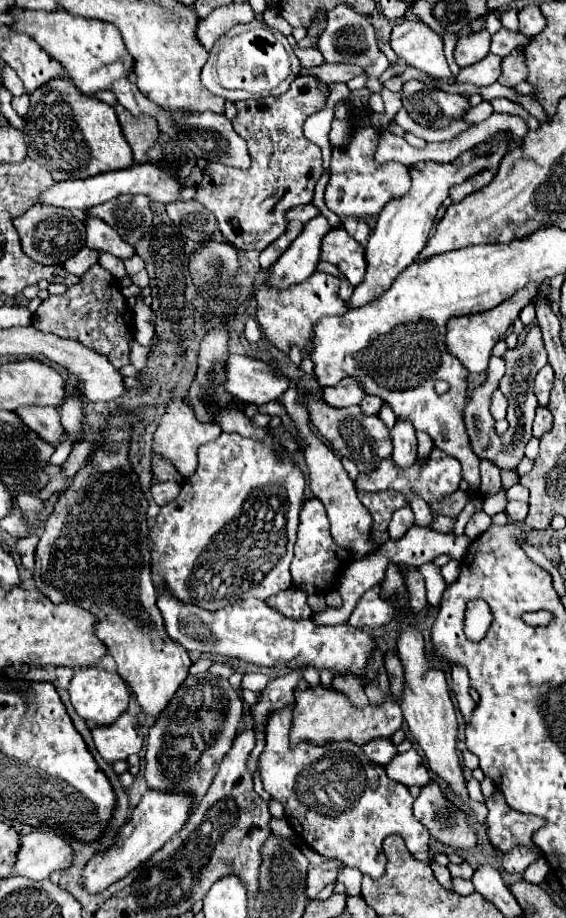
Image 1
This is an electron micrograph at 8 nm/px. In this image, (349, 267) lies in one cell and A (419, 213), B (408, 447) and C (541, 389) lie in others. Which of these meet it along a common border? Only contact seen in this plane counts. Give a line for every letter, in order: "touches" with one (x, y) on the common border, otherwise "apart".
A: touches (365, 268)
B: apart
C: apart

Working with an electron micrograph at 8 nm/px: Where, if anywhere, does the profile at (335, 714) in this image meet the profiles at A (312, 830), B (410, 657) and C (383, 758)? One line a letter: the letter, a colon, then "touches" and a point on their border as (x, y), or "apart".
A: touches (311, 742)
B: touches (401, 715)
C: touches (375, 738)

